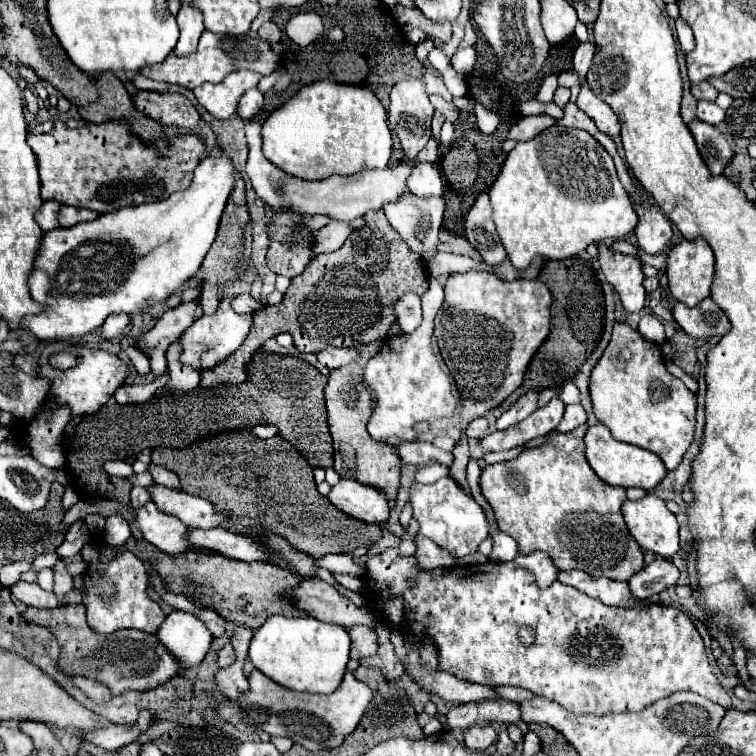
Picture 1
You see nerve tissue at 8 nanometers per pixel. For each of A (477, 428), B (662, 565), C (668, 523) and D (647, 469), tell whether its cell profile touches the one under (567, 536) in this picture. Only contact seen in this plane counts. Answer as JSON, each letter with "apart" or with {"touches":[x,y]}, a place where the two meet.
{"A":"apart","B":{"touches":[635,573]},"C":{"touches":[628,528]},"D":{"touches":[593,469]}}

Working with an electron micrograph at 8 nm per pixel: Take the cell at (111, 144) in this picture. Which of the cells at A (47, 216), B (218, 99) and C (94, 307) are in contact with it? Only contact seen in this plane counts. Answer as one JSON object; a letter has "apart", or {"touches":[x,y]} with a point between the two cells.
{"A":{"touches":[54,201]},"B":"apart","C":{"touches":[161,199]}}

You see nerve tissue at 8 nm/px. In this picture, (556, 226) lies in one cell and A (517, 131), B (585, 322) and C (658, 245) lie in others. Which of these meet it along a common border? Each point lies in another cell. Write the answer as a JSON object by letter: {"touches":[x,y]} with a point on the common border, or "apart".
{"A":{"touches":[536,135]},"B":{"touches":[565,259]},"C":{"touches":[636,213]}}

